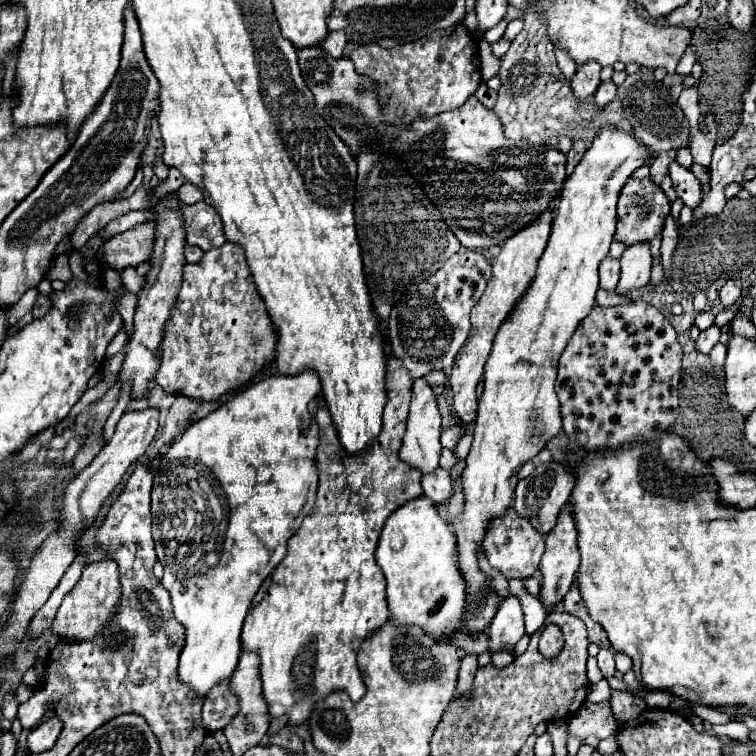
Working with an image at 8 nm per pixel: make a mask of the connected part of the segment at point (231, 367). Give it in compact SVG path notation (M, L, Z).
M227 242L219 248L211 248L209 252L205 252L205 256L197 264L183 266L183 280L177 302L171 308L161 340L161 366L155 374L155 382L167 394L219 402L219 396L247 386L265 366L271 366L275 362L277 342L277 328L267 312L263 298L255 288L245 260L245 250L235 242Z

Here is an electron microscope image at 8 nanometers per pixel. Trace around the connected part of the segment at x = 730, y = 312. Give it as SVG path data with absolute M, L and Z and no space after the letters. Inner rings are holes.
M725 308L725 310L721 310L719 314L717 314L717 320L715 320L715 324L719 326L719 328L723 328L723 326L727 326L731 320L733 320L733 316L737 314L737 312L741 312L741 308Z

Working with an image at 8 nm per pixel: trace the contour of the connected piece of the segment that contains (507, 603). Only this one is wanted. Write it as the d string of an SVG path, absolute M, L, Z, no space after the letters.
M509 596L503 600L497 618L493 618L489 626L489 650L511 652L523 634L525 634L523 608L515 596Z

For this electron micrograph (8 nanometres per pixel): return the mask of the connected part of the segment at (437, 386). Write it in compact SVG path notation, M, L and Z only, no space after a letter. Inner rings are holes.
M429 372L429 374L425 374L423 378L429 382L429 386L433 388L435 394L443 394L443 390L445 390L445 382L447 382L445 372Z

